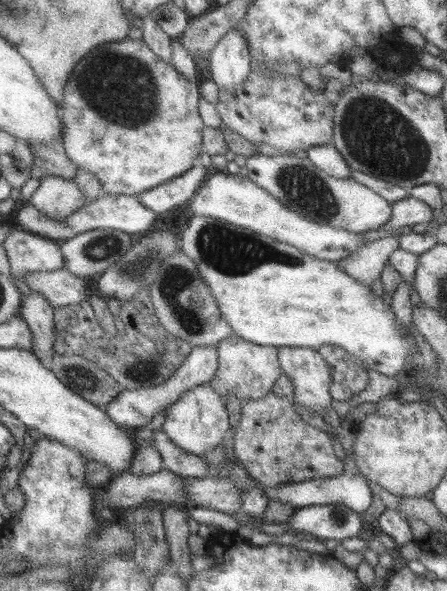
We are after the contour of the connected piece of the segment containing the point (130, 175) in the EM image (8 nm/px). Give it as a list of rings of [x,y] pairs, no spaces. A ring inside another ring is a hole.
[[[131,40],[103,43],[92,48],[73,68],[60,104],[62,140],[67,158],[79,169],[88,170],[100,182],[105,194],[137,196],[159,183],[182,175],[203,152],[202,128],[197,100],[199,82],[187,80],[173,65],[161,60],[143,43]]]

